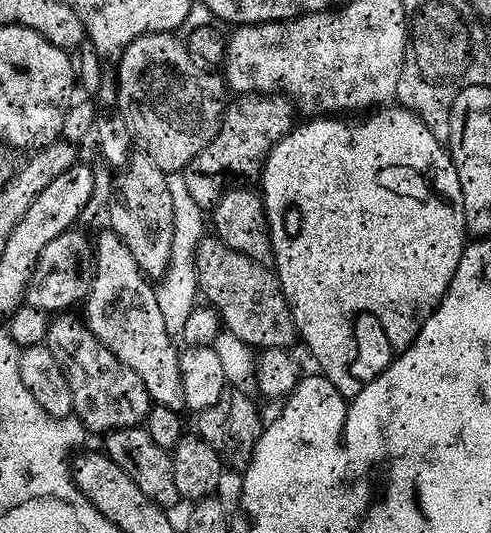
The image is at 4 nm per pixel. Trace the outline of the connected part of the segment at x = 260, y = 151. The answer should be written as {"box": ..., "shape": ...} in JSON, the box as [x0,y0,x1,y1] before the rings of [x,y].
{"box":[181,93,292,209],"shape":[[[239,93],[235,100],[226,104],[223,122],[219,132],[189,161],[189,165],[181,168],[186,188],[197,205],[202,209],[214,208],[231,188],[238,188],[244,181],[260,174],[267,161],[267,154],[275,148],[275,144],[292,130],[292,106],[283,97],[271,93]]]}

